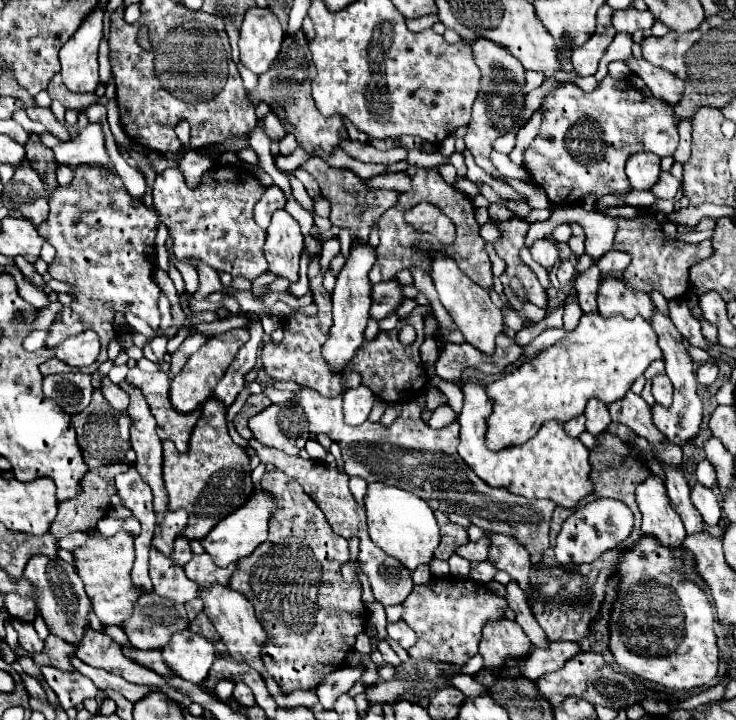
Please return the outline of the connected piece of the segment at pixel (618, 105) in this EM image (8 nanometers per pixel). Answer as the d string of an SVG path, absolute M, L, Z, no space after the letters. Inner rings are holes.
M605 77L593 93L585 93L581 87L565 83L561 89L543 99L545 115L541 131L527 147L523 165L529 169L533 183L545 189L553 205L579 205L587 195L603 197L613 193L629 193L631 183L627 183L625 163L631 155L639 151L649 151L659 157L675 153L679 135L673 109L667 107L667 103L659 103L659 99L655 99L653 95L647 97L629 85L629 81L615 81L611 77Z

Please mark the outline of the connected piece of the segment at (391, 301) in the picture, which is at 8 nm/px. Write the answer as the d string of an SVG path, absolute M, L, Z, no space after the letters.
M395 279L373 285L373 289L371 289L371 299L373 299L371 317L379 321L379 319L387 317L389 313L393 313L399 307L399 303L403 301L401 289L403 289L403 285Z

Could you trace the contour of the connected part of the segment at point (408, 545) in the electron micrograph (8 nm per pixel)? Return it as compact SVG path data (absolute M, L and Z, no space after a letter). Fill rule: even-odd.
M375 481L367 487L365 511L369 535L373 543L381 547L387 555L399 559L407 569L415 569L417 565L429 563L433 559L433 551L439 545L439 527L433 509L423 499L411 495L409 491L403 491L397 485L385 485L381 481Z

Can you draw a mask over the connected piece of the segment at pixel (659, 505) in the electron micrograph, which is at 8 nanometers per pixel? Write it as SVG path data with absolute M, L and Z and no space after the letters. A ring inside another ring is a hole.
M651 473L637 487L637 505L643 513L641 531L657 537L667 547L681 547L685 527L667 499L667 489L661 477Z

